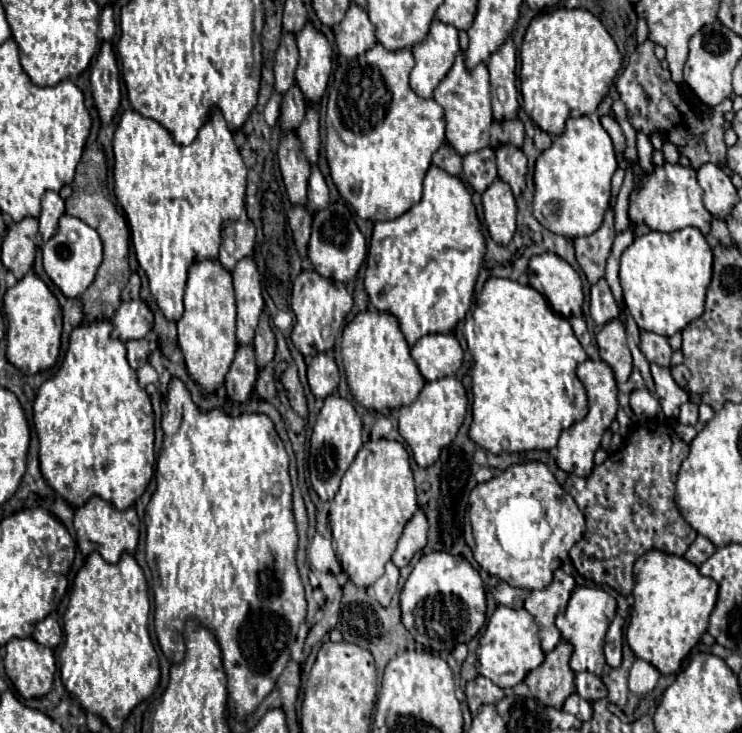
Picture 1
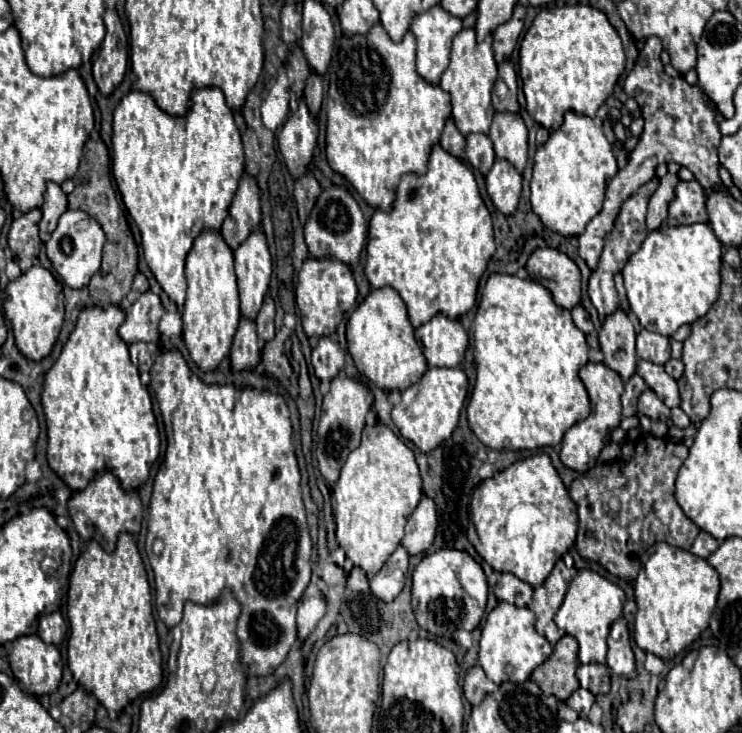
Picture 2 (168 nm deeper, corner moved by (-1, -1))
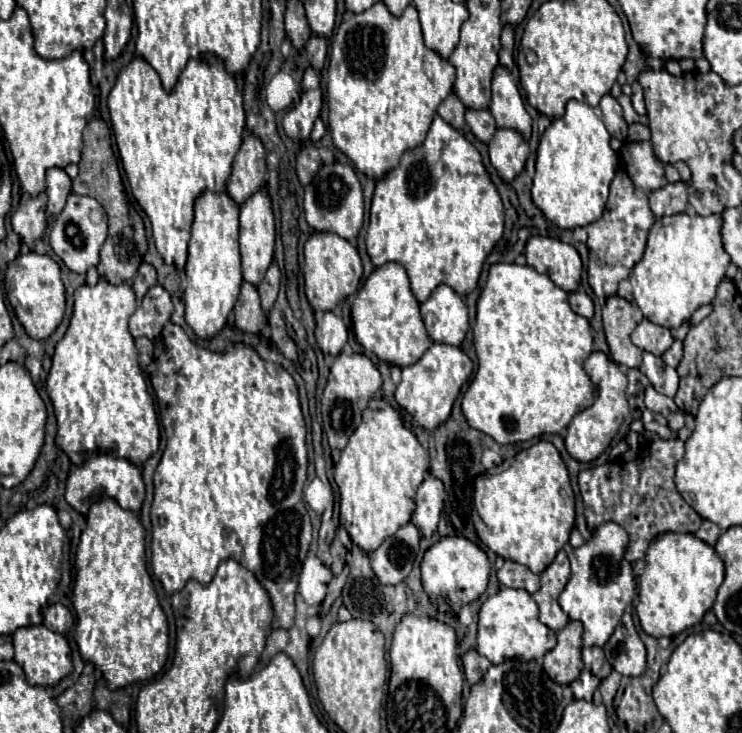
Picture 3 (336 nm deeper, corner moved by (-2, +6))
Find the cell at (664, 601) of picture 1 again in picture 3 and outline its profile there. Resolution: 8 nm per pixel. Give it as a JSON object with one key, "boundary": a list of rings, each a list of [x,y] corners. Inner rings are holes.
{"boundary":[[[666,532],[658,536],[646,552],[646,566],[640,574],[640,602],[636,614],[642,630],[654,638],[674,638],[692,628],[712,608],[722,580],[724,562],[712,546],[704,544],[694,534]]]}

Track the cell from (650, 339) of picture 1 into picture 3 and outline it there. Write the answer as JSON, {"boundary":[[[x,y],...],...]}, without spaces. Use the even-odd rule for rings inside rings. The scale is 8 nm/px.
{"boundary":[[[646,318],[636,326],[636,330],[632,332],[632,342],[644,350],[644,352],[650,352],[654,356],[662,356],[674,342],[672,334],[668,328],[664,326],[658,326],[658,324],[652,324],[648,322]]]}

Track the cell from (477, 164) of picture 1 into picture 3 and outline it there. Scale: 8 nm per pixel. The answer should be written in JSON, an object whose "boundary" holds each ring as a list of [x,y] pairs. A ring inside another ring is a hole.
{"boundary":[[[466,110],[466,124],[470,126],[472,134],[484,144],[488,144],[496,132],[496,122],[490,110]]]}

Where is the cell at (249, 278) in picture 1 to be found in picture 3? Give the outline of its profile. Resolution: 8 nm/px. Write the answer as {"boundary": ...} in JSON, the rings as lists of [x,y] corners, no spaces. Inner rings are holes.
{"boundary":[[[258,190],[240,208],[240,254],[242,254],[242,276],[246,282],[254,286],[262,284],[262,276],[272,264],[274,236],[276,236],[276,228],[274,228],[274,214],[272,214],[270,198],[264,190]]]}

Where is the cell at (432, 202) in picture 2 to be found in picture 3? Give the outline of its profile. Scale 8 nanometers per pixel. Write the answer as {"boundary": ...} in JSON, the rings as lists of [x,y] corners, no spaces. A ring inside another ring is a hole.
{"boundary":[[[440,116],[428,130],[424,144],[416,150],[406,152],[400,158],[400,166],[378,180],[370,208],[370,226],[366,234],[366,248],[374,266],[398,262],[406,268],[410,278],[412,294],[422,304],[438,284],[450,284],[460,296],[468,296],[482,272],[486,256],[492,252],[504,230],[504,208],[502,200],[490,182],[490,176],[482,164],[478,150]]]}

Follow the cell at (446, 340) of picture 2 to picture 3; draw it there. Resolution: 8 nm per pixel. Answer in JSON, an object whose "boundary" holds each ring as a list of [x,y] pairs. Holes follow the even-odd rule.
{"boundary":[[[438,286],[432,296],[420,304],[422,320],[426,324],[430,340],[442,340],[442,344],[462,344],[468,332],[468,310],[450,286]]]}

